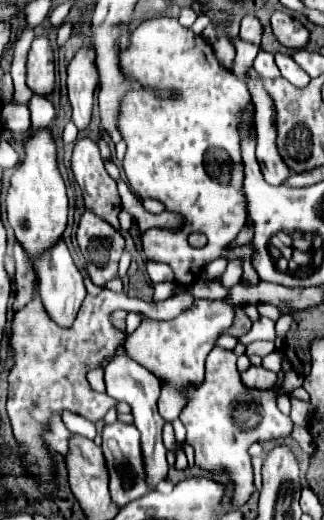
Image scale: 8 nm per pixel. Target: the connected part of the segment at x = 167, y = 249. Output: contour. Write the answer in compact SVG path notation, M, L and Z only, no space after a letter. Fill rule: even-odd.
M149 18L141 22L133 34L131 34L131 48L121 52L121 68L129 74L133 74L143 86L153 88L173 88L175 96L155 96L147 90L133 90L125 96L125 104L121 108L121 122L119 130L123 134L123 140L127 142L127 154L123 158L123 170L127 174L129 186L135 196L139 198L153 198L159 200L167 210L177 212L185 218L179 230L169 230L167 236L159 236L159 228L153 228L149 232L140 233L143 240L143 250L147 258L153 258L157 262L165 262L175 272L175 282L181 286L189 286L193 280L197 280L203 272L203 268L217 260L227 258L241 260L243 262L243 276L247 284L259 284L257 272L253 272L253 244L243 246L231 246L231 242L237 238L241 228L247 222L247 200L241 192L243 184L243 160L241 160L241 126L253 126L255 124L255 110L251 104L251 94L245 86L245 82L237 80L233 72L223 68L211 44L191 30L183 28L177 18ZM191 232L203 232L207 236L207 244L203 248L193 248L187 242L187 236Z

